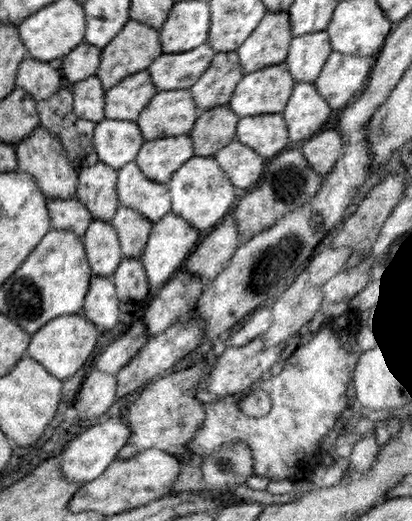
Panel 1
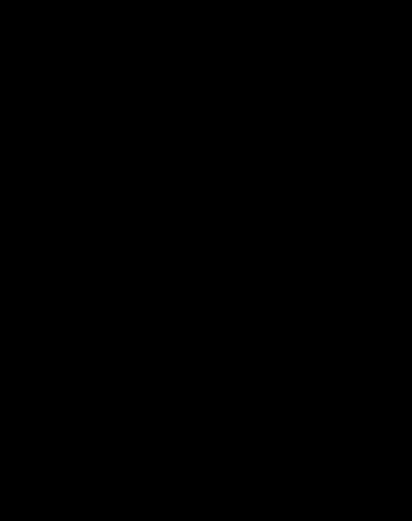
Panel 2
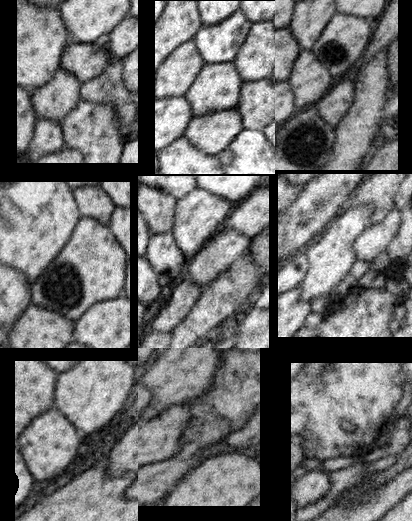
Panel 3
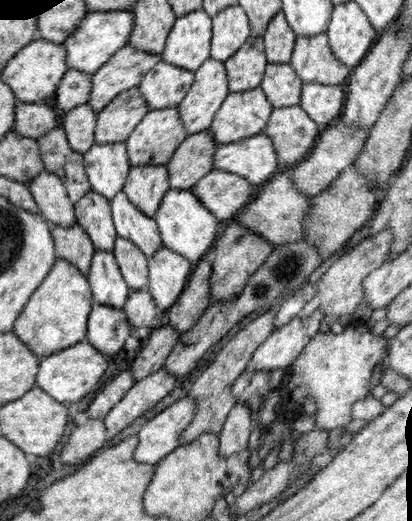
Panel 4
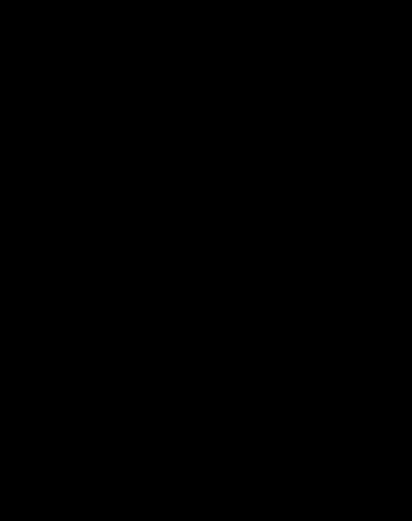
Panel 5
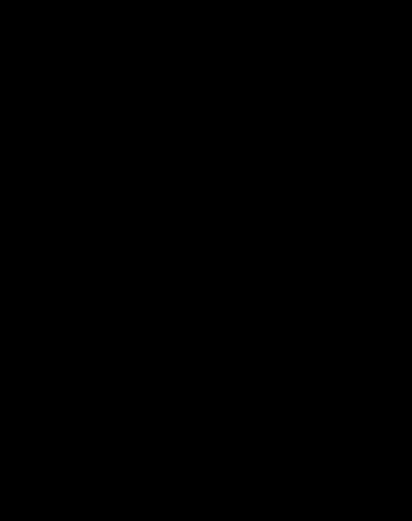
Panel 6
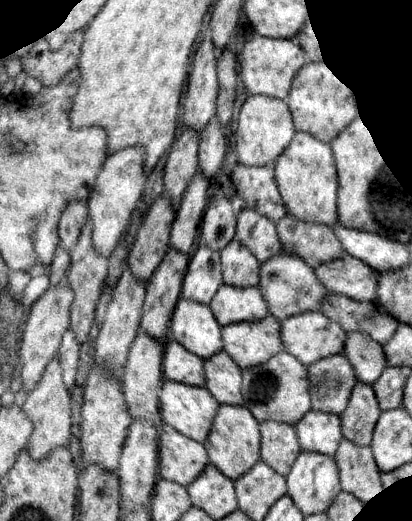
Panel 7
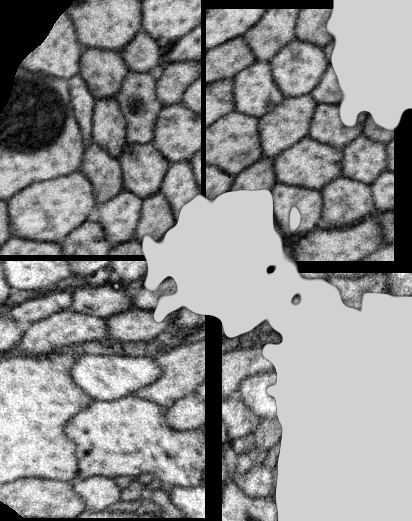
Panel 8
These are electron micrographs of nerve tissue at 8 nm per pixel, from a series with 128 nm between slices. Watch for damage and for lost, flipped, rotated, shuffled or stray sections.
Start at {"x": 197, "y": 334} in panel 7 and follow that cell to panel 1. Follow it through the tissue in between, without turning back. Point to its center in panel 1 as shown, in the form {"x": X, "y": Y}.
{"x": 200, "y": 193}

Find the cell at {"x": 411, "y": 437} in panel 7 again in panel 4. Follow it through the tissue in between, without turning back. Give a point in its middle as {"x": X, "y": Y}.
{"x": 104, "y": 35}

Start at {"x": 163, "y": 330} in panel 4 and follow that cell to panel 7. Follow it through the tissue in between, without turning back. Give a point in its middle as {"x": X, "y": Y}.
{"x": 211, "y": 147}

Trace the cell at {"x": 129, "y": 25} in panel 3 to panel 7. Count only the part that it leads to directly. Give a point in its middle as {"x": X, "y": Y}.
{"x": 388, "y": 387}

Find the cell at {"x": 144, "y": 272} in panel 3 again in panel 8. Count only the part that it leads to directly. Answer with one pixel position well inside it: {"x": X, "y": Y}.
{"x": 85, "y": 248}

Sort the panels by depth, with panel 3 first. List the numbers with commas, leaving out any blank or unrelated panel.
3, 1, 4, 8, 7

